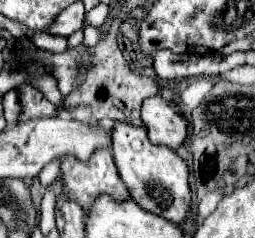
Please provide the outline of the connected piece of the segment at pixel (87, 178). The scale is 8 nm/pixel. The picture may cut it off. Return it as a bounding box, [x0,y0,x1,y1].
[61,146,129,212]

